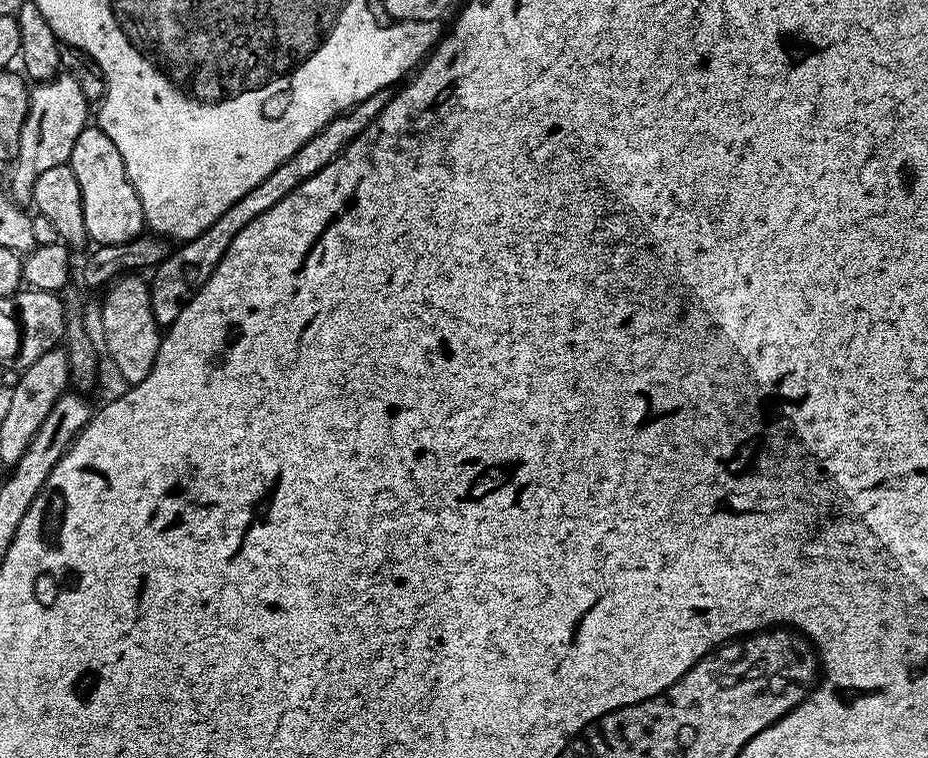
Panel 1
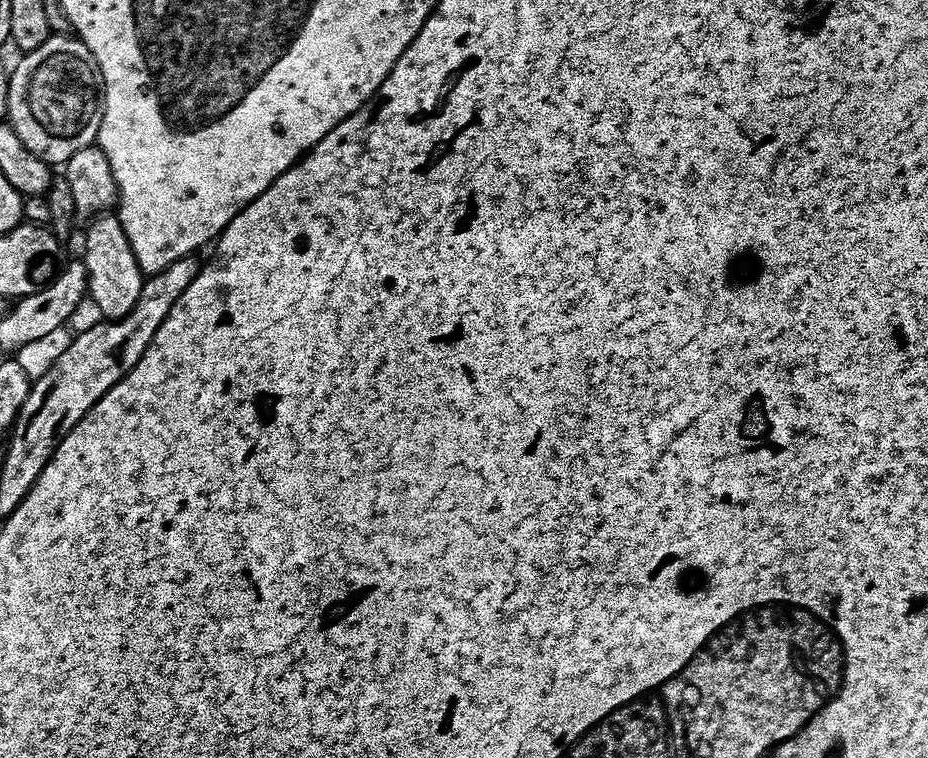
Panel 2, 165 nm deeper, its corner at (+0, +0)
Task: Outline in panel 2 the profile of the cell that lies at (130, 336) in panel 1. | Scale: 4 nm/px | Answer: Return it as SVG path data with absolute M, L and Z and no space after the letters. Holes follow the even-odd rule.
M97 214L87 221L88 229L84 232L84 275L88 277L86 289L90 300L96 303L96 308L101 312L104 320L121 320L140 301L140 291L146 279L141 272L138 262L134 258L134 250L130 250L130 238L126 238L126 230L122 226L119 215Z

